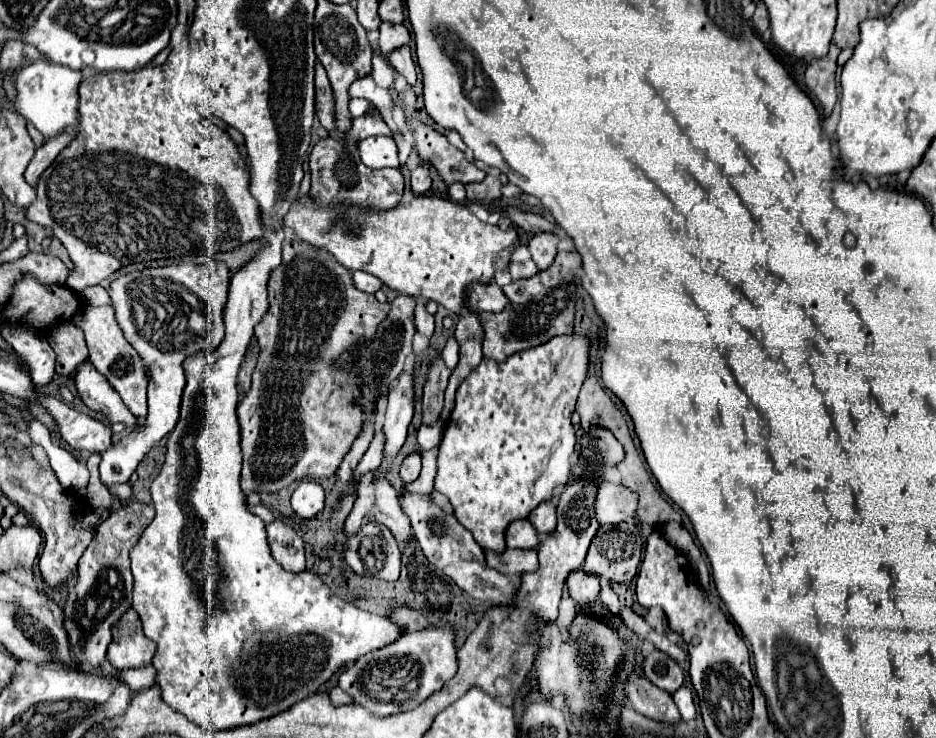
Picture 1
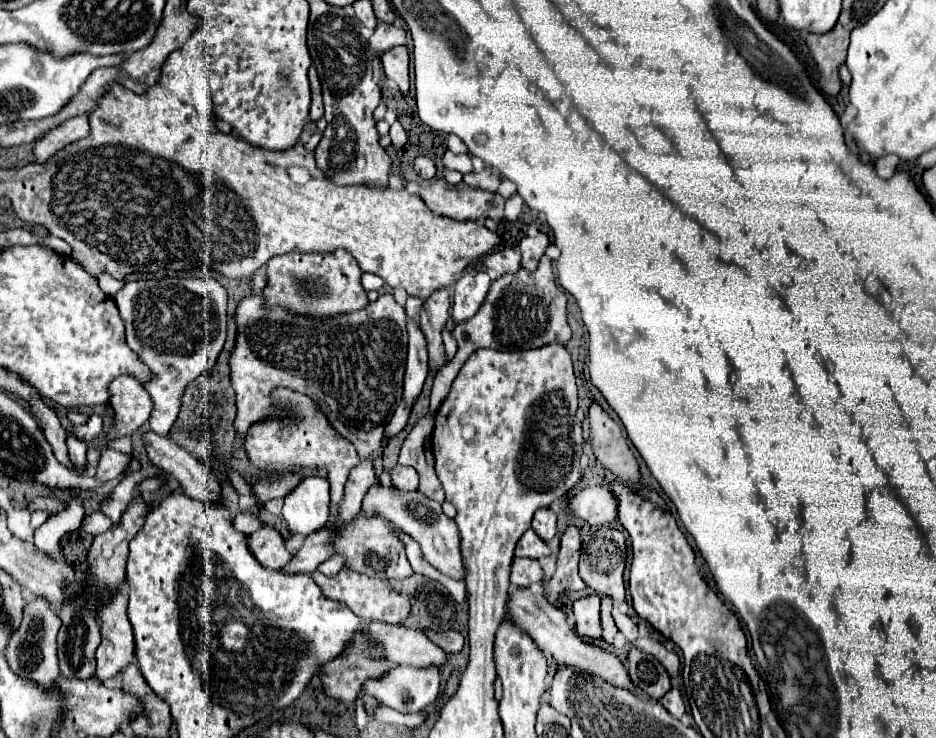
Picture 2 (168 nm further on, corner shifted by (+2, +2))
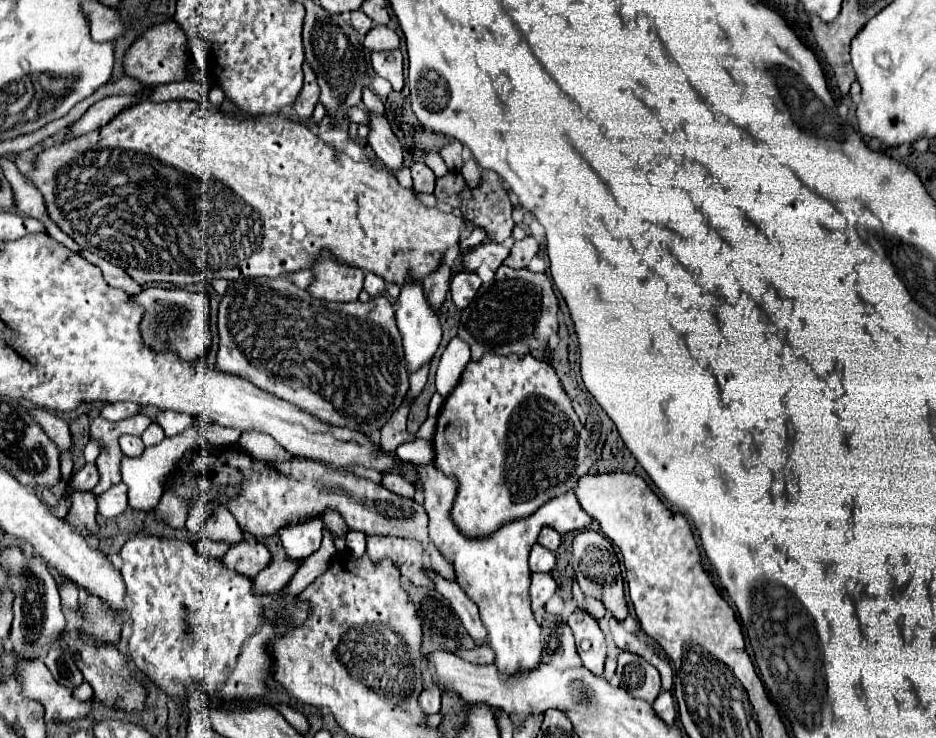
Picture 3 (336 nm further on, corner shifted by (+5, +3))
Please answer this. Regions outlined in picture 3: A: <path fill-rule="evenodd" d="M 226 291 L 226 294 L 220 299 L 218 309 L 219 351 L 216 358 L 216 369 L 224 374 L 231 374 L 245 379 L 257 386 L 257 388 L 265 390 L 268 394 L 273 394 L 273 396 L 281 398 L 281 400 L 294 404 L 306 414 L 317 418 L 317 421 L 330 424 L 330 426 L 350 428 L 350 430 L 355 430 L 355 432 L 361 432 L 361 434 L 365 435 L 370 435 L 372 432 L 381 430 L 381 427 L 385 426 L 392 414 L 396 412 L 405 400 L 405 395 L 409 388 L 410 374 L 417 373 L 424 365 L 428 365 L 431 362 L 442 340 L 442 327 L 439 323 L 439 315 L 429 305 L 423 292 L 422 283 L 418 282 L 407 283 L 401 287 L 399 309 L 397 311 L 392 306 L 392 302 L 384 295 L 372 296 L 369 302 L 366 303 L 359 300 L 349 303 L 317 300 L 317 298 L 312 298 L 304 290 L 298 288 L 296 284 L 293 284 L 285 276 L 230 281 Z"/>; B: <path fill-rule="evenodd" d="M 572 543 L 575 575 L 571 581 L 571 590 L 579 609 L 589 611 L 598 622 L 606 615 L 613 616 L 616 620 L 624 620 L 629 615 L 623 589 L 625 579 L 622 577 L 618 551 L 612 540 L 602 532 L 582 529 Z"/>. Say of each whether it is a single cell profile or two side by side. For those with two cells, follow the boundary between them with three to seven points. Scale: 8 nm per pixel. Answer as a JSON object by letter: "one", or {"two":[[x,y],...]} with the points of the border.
{"A":{"two":[[396,311],[396,328],[401,337],[406,368],[410,373]]},"B":{"two":[[574,579],[586,594],[596,597],[609,614]]}}

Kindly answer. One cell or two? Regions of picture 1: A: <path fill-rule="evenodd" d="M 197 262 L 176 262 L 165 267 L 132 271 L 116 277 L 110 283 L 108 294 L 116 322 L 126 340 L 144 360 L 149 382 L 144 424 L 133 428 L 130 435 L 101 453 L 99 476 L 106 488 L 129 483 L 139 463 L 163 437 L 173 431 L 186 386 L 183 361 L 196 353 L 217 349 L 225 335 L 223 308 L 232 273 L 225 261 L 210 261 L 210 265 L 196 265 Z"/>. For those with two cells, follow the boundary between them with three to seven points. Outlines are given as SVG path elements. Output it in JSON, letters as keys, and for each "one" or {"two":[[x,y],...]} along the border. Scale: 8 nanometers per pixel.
{"A":"one"}

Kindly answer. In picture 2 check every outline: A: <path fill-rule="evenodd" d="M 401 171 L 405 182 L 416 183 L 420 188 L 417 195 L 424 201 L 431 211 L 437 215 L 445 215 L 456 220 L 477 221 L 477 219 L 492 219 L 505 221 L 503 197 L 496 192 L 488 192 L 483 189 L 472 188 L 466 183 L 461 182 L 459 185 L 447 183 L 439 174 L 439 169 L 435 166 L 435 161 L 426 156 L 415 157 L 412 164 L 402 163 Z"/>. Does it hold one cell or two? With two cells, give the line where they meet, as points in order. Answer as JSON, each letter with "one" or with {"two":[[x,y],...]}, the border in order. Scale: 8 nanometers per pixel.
{"A":{"two":[[412,164],[413,170],[422,178],[431,179],[438,174]]}}

